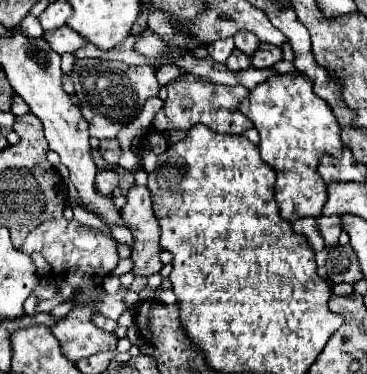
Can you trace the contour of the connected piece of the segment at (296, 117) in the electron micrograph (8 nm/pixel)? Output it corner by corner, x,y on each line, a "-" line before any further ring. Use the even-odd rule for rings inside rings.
283,74
269,78
251,90
251,94
239,106
253,126
257,128
261,142
261,158
277,172
275,198
281,208
281,216
287,222
299,218
319,218
321,208
327,200
327,188
317,172
319,160
329,154
339,158
343,150
341,128
335,114
329,108
295,108
295,76

